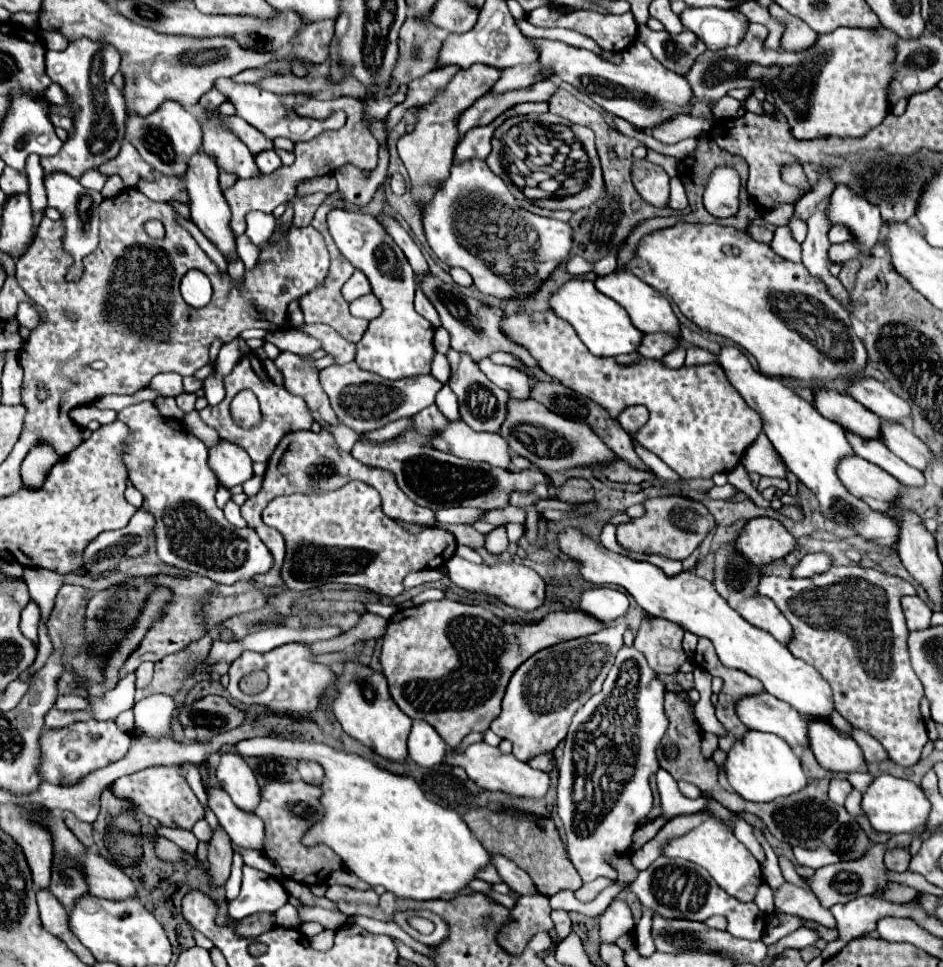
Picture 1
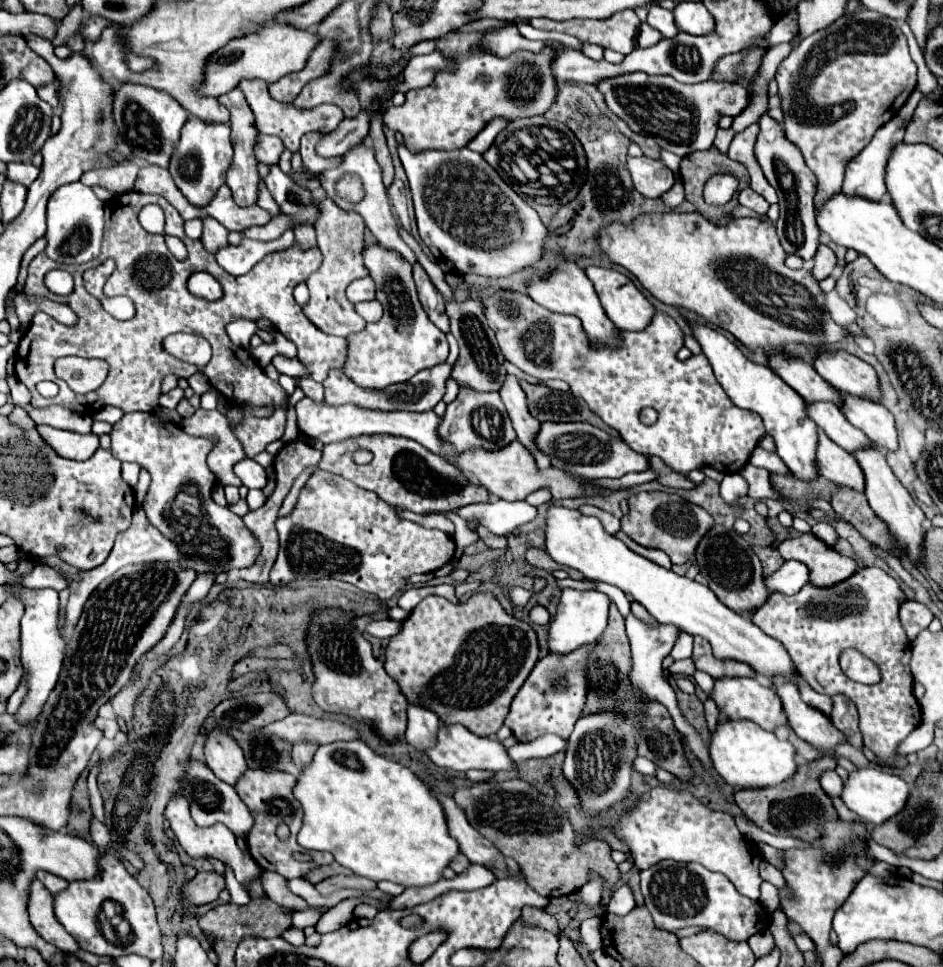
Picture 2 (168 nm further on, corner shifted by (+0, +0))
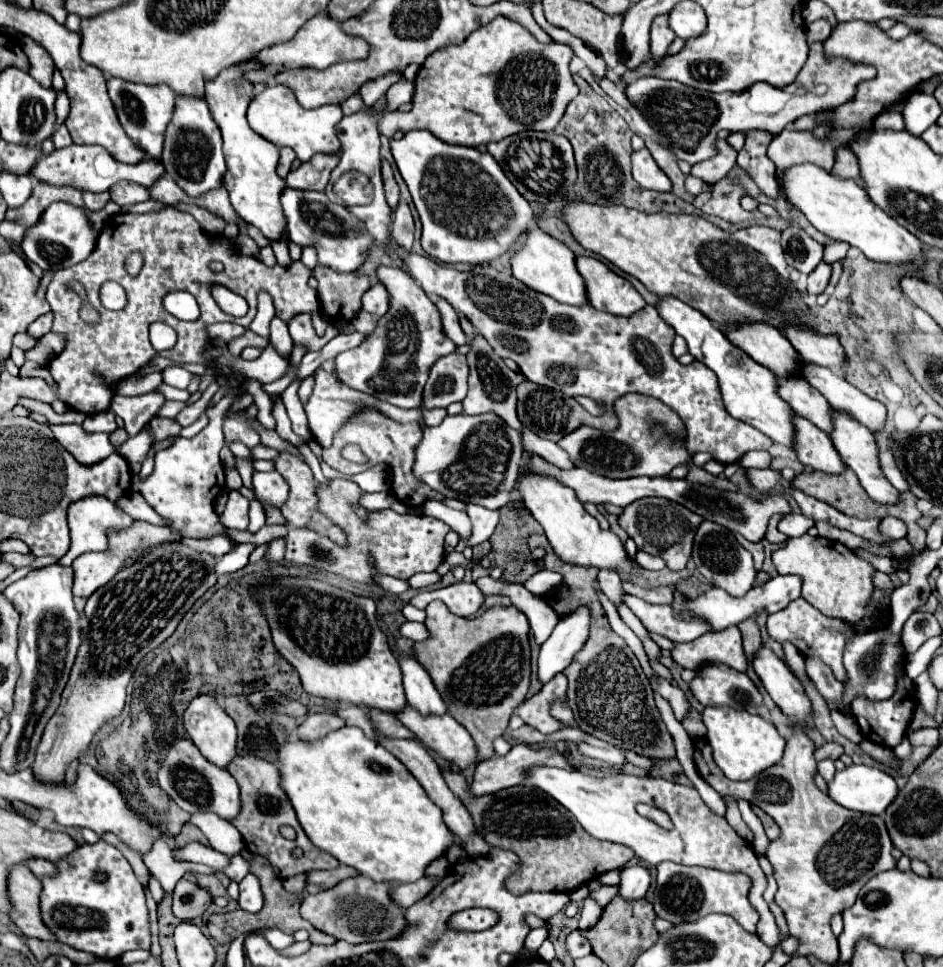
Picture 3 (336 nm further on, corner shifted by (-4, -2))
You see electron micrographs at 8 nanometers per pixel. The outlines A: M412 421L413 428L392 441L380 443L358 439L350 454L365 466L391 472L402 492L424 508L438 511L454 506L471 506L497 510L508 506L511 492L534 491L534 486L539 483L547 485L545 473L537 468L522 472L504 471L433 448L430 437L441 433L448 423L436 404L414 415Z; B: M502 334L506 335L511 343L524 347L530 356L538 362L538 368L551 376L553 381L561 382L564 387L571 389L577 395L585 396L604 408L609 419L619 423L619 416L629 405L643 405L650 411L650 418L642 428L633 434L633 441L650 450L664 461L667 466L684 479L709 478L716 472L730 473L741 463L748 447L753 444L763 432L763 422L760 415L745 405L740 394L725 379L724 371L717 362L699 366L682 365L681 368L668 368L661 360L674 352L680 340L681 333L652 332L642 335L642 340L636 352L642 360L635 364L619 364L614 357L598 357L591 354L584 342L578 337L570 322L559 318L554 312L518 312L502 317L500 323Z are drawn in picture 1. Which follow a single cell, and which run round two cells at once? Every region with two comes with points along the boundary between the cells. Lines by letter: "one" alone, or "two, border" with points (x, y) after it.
A: one
B: one

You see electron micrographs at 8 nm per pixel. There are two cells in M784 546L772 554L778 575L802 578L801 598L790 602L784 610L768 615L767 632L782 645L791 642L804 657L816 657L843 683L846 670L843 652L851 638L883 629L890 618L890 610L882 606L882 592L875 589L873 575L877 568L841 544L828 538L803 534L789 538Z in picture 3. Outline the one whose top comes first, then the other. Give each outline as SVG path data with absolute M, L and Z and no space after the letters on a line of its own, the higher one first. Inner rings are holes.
M803 534L789 538L784 546L772 554L772 562L778 575L796 575L802 578L801 597L812 604L820 613L844 619L849 623L873 615L873 575L877 568L841 544L828 538Z
M873 590L873 615L869 618L861 619L861 622L857 623L849 623L844 619L828 617L828 615L820 613L812 604L801 597L790 602L788 606L784 607L784 610L768 615L767 632L773 640L782 645L784 642L791 642L792 645L796 646L797 650L800 650L800 653L804 654L804 657L821 659L833 671L836 679L843 683L846 678L846 670L843 666L845 645L855 636L883 629L888 624L890 610L884 609L884 606L882 606L882 597L880 590Z

